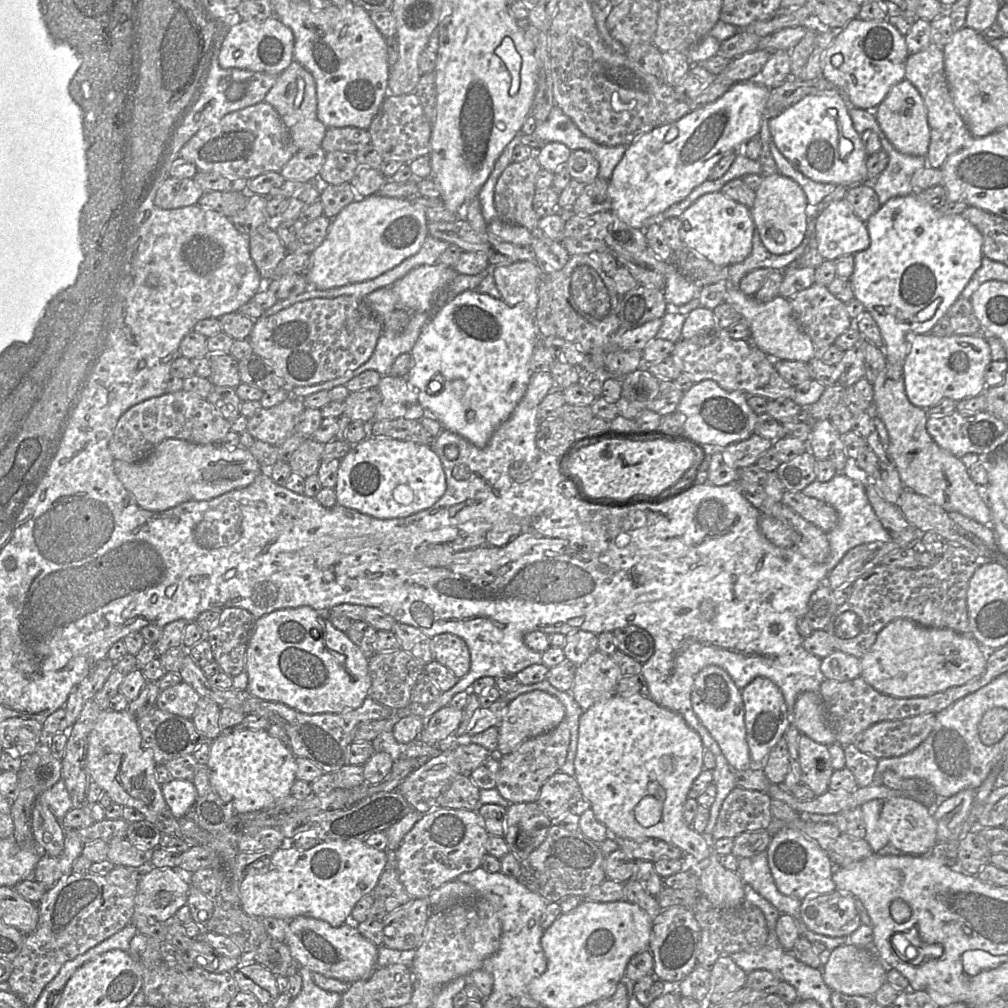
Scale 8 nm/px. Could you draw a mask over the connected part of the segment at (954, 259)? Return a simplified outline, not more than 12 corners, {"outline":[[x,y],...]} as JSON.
{"outline":[[914,193],[869,217],[854,297],[887,362],[928,334],[983,236]]}

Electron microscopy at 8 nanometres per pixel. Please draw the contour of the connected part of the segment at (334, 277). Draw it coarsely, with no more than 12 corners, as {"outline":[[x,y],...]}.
{"outline":[[358,197],[310,253],[326,290],[373,279],[416,254],[425,212]]}

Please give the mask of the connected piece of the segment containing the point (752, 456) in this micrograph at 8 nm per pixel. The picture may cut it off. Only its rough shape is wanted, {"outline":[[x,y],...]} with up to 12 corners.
{"outline":[[753,433],[723,448],[728,466],[755,464],[773,442]]}

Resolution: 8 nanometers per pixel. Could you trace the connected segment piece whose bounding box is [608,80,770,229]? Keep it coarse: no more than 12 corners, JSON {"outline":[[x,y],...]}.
{"outline":[[738,82],[653,128],[609,179],[634,228],[758,137],[770,89]]}

